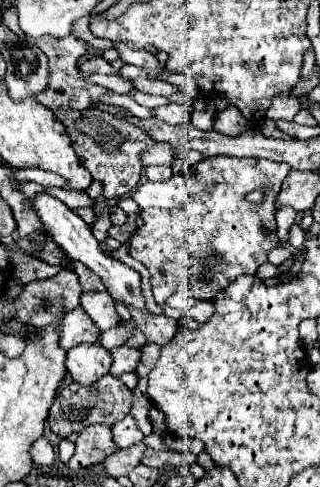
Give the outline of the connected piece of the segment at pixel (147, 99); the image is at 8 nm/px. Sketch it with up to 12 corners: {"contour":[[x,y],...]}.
{"contour":[[130,90],[130,96],[140,106],[166,106],[170,98],[152,96],[140,90]]}

